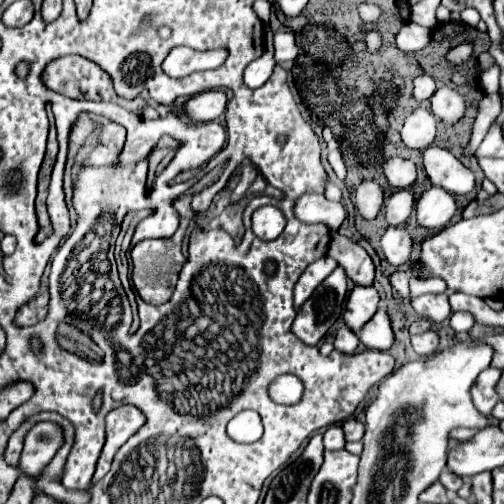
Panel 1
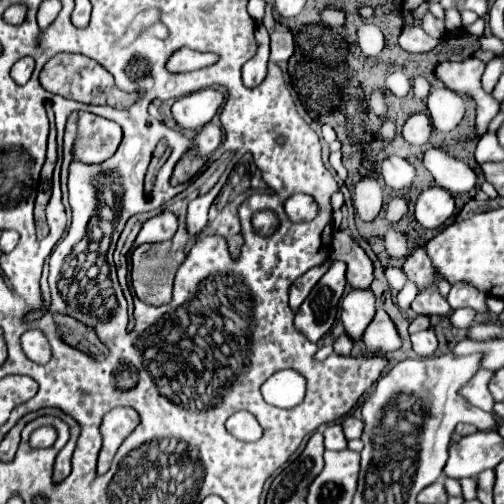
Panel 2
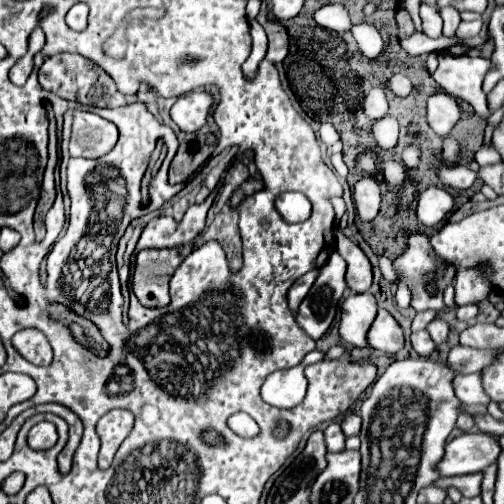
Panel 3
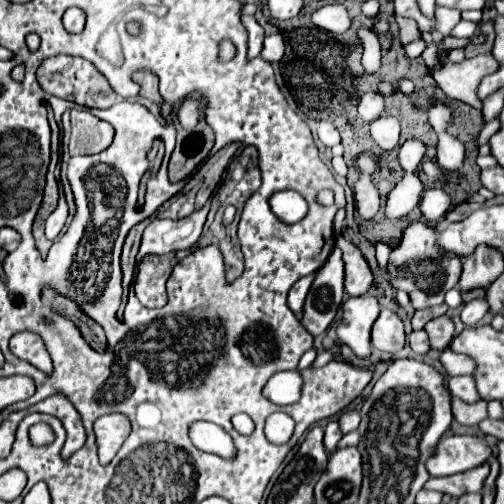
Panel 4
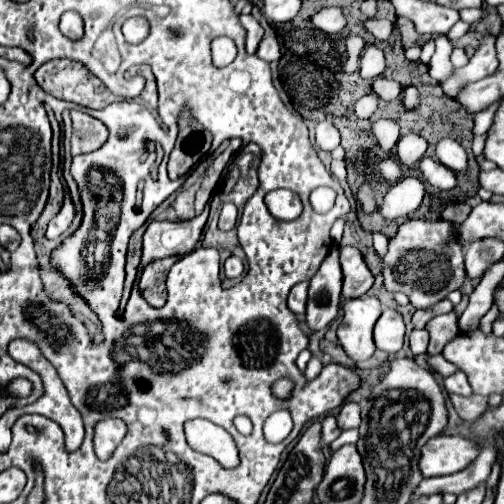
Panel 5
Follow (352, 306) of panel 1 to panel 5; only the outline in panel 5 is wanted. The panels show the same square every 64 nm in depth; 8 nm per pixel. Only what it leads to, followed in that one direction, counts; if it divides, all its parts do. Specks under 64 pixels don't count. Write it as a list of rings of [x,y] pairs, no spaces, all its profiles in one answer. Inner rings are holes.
[[[362,296],[344,304],[344,318],[338,326],[338,342],[352,360],[366,360],[374,354],[373,328],[380,314],[382,306],[374,296]]]

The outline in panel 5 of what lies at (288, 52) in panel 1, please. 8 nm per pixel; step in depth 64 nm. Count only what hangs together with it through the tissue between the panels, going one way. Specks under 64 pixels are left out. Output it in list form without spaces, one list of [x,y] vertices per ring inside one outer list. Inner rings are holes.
[[[266,36],[266,38],[262,38],[256,56],[262,58],[262,60],[266,60],[266,62],[274,62],[274,60],[278,60],[278,58],[280,58],[280,48],[278,48],[278,40],[276,40],[276,36]]]

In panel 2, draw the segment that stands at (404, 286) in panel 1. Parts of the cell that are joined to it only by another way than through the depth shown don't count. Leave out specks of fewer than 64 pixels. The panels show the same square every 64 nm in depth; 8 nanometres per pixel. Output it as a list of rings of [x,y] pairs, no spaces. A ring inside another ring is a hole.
[[[386,266],[386,268],[384,268],[384,274],[386,274],[386,278],[388,278],[388,282],[390,282],[390,286],[392,286],[394,290],[400,290],[400,288],[406,284],[404,272],[402,272],[400,268],[396,268],[396,266]]]

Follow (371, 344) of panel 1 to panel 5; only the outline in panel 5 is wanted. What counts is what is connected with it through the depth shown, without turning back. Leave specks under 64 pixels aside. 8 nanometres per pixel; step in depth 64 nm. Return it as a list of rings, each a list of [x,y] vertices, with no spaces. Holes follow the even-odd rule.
[[[386,308],[382,312],[382,316],[378,318],[378,322],[374,326],[374,342],[376,342],[376,348],[380,348],[388,354],[396,354],[402,348],[404,320],[402,320],[400,312],[390,310],[390,308]]]

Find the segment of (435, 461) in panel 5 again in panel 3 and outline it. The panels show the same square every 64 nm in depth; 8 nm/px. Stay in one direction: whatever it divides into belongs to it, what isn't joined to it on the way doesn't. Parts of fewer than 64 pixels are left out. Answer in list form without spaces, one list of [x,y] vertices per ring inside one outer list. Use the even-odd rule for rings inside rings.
[[[464,432],[444,446],[444,456],[436,464],[440,476],[460,476],[482,472],[496,462],[500,454],[498,442],[482,432]]]

